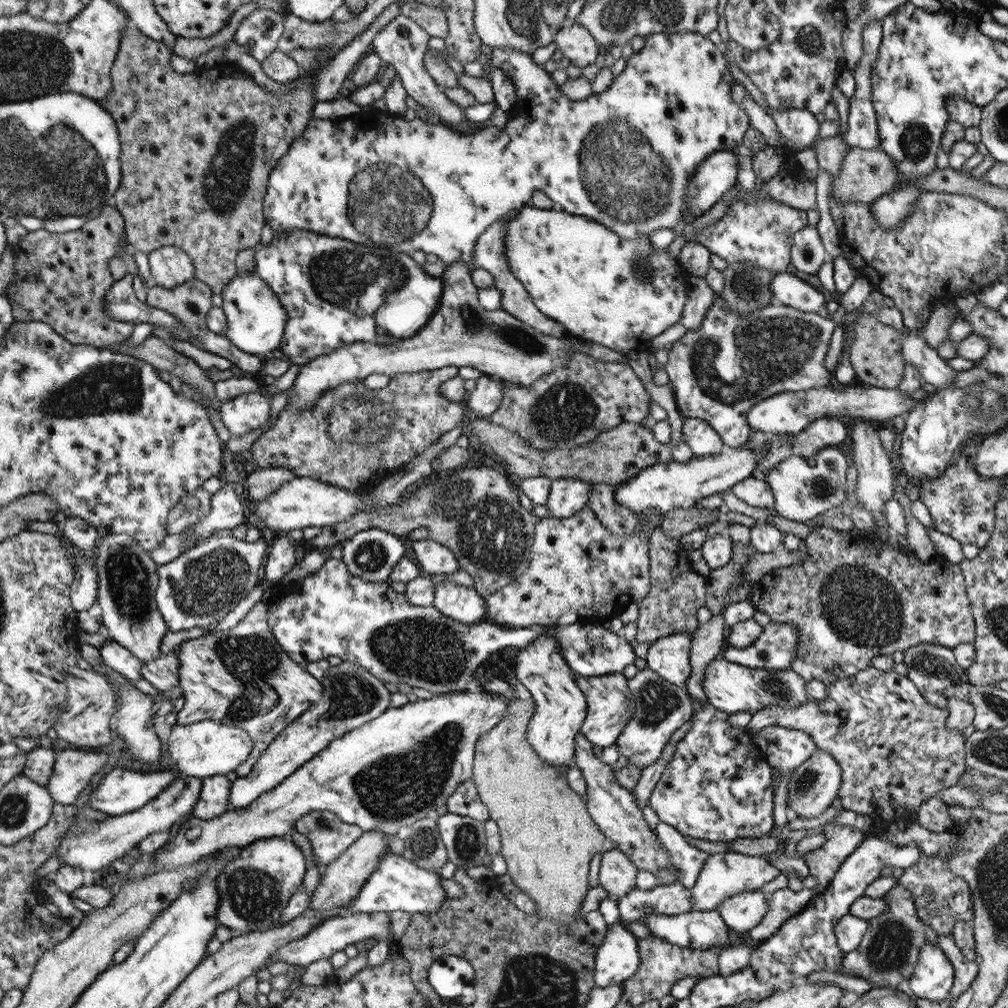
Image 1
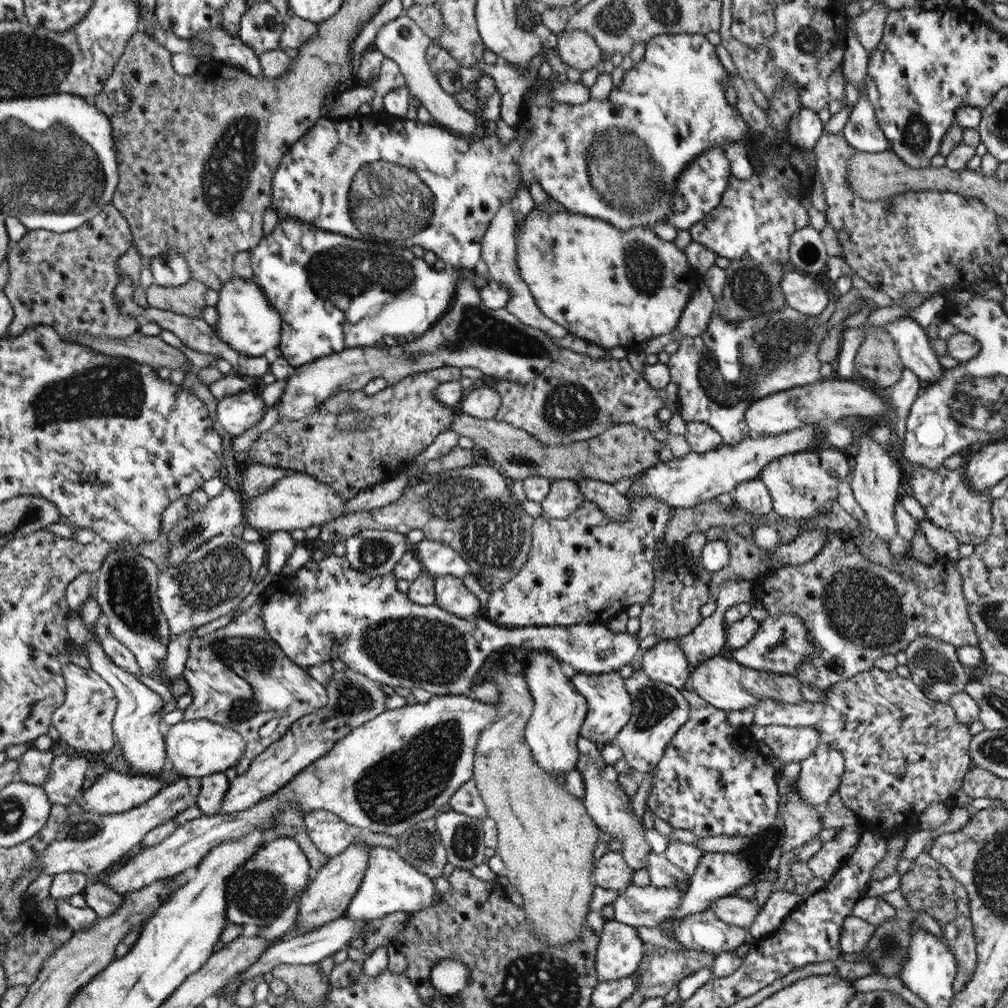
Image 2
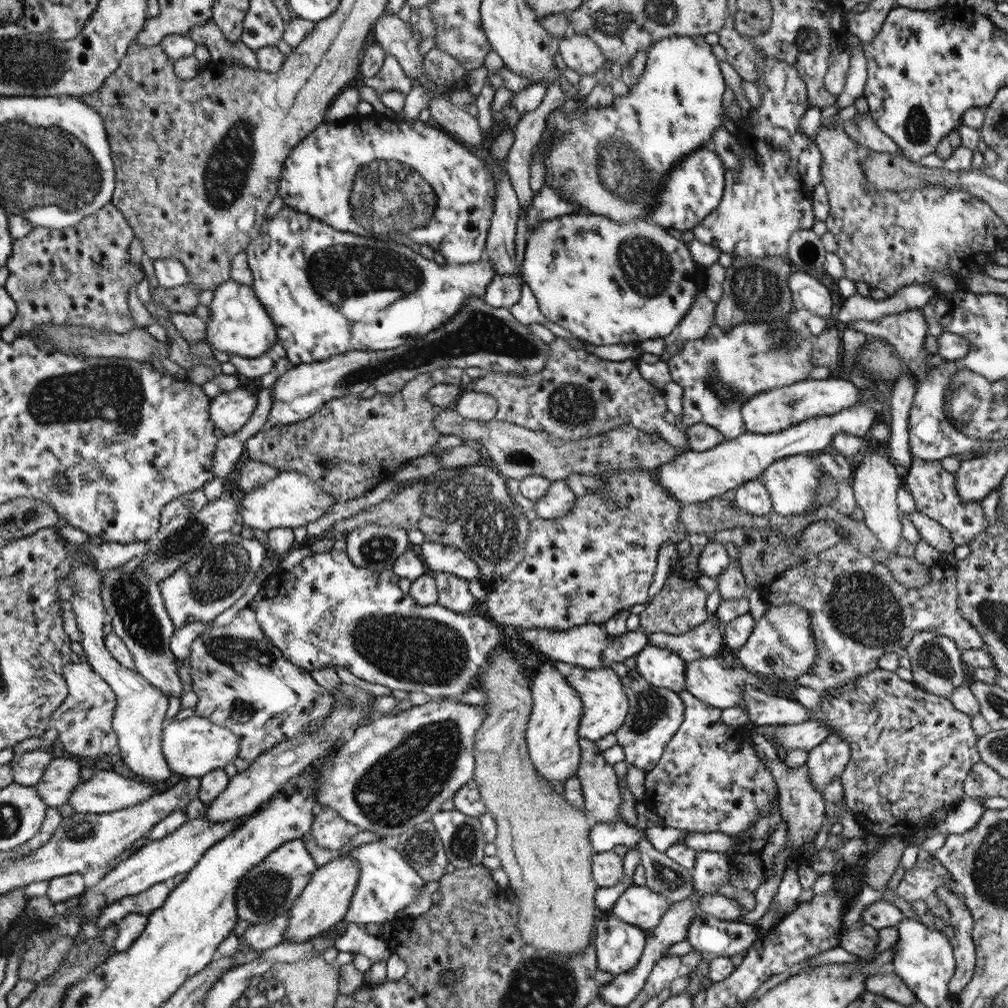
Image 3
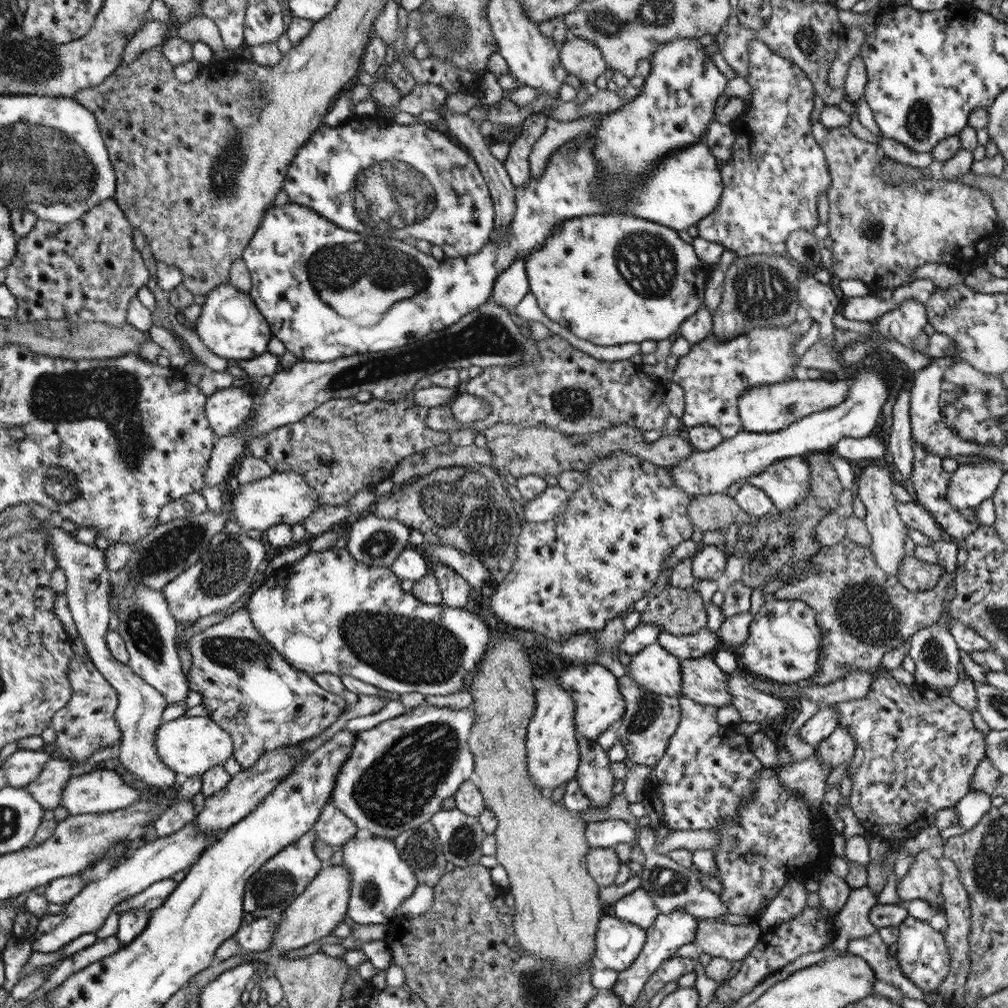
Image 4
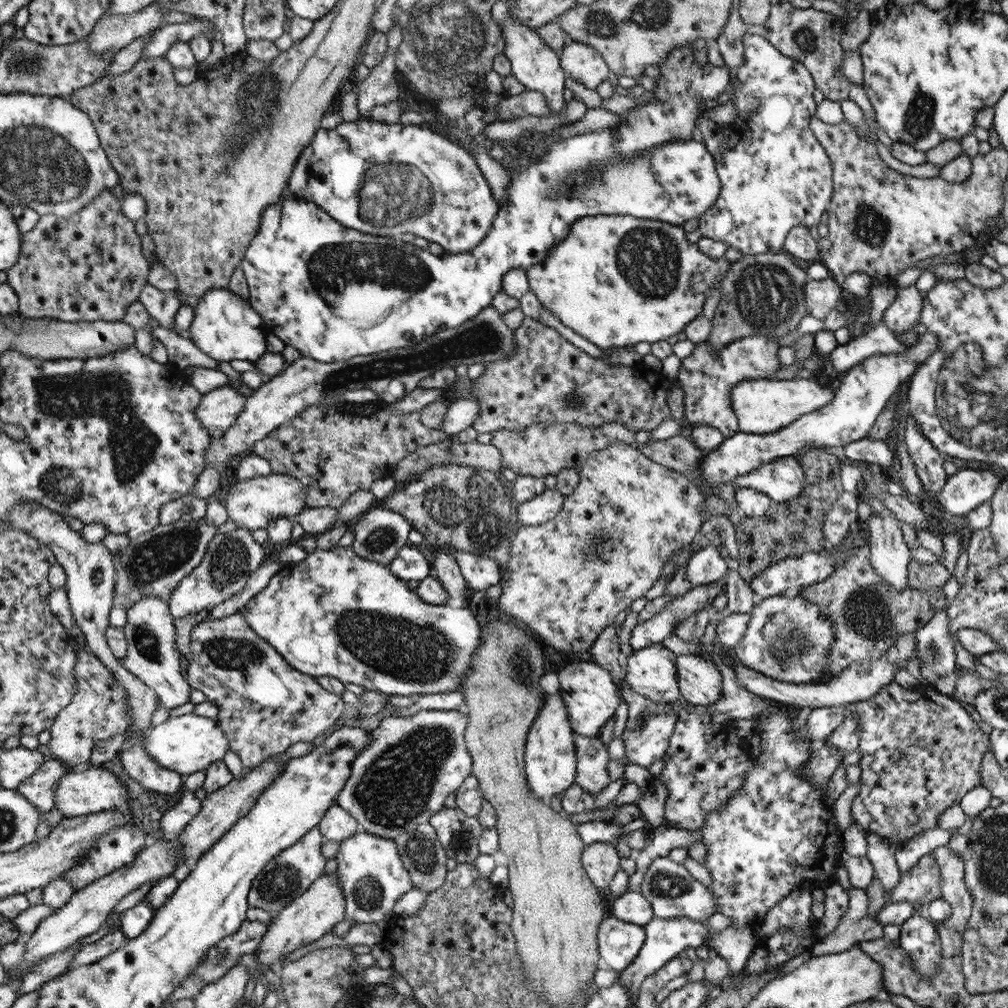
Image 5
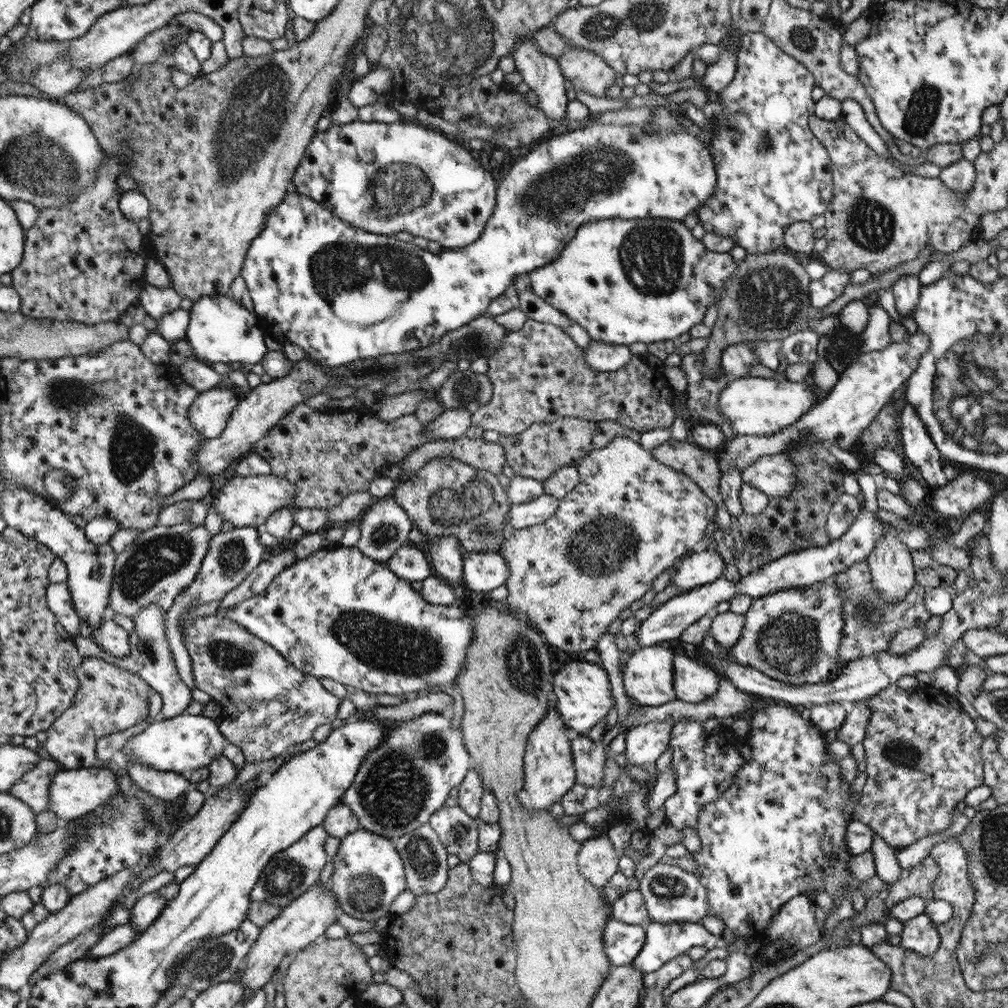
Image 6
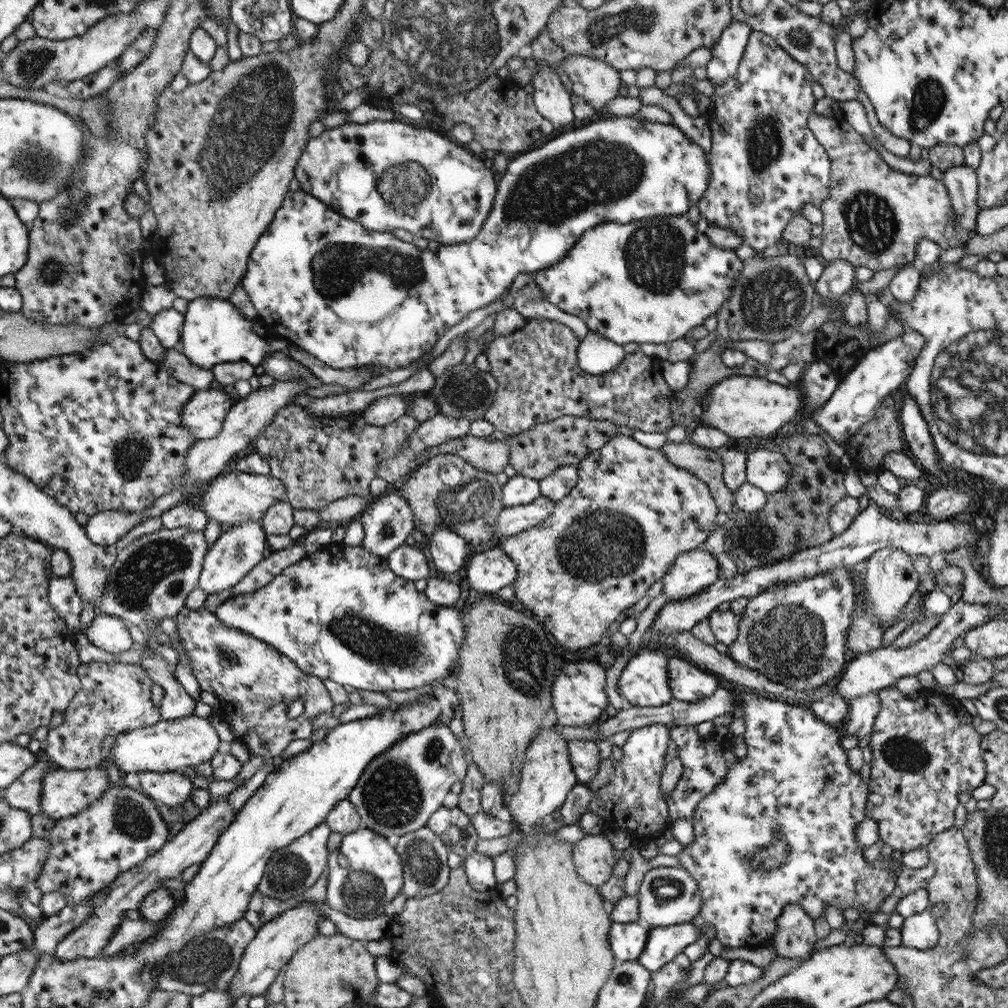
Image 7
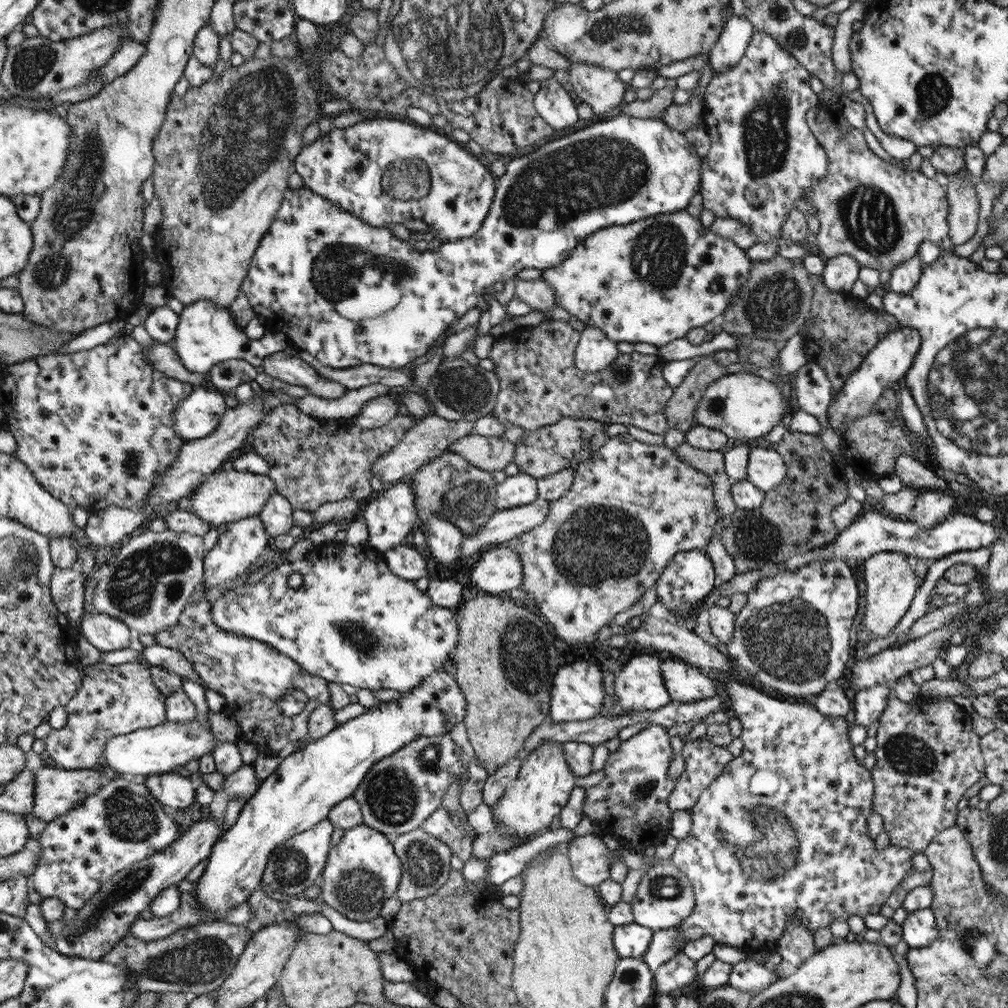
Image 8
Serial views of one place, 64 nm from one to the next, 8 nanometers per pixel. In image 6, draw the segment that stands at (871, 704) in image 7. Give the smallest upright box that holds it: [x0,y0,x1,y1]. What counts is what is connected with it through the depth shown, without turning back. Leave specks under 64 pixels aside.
[833,700,870,747]

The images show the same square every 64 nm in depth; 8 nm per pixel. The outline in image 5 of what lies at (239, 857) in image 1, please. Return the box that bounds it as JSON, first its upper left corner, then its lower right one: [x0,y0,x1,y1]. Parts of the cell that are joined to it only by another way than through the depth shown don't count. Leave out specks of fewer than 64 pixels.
[249,827,327,920]

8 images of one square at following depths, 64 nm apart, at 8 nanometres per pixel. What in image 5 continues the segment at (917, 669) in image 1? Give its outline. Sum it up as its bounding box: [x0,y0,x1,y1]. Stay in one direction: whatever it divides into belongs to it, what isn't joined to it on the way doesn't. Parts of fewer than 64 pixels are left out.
[913,500,993,686]

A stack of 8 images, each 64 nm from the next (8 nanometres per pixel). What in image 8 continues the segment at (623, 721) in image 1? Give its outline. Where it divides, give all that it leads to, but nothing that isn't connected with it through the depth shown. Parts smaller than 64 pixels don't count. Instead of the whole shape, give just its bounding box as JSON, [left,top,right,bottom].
[549,662,604,723]

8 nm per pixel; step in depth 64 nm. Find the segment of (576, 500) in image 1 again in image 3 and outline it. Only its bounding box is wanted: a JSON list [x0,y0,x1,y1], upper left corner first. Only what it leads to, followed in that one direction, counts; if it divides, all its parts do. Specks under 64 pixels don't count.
[529,480,577,519]

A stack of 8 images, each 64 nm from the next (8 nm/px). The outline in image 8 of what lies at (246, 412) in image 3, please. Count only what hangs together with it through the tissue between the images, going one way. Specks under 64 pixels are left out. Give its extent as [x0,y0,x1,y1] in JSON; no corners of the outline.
[174,387,226,440]

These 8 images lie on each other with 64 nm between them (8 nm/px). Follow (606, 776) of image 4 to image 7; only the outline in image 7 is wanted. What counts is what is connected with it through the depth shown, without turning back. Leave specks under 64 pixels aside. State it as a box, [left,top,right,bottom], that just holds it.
[567,739,600,785]

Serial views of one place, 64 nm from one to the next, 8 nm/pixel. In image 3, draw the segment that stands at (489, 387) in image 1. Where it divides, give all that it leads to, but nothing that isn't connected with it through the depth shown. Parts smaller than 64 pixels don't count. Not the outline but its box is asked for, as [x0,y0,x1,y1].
[452,389,498,421]

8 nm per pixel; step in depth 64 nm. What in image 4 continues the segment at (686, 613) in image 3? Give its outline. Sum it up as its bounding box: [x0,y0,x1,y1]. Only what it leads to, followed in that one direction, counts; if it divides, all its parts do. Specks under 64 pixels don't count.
[641,585,708,636]

